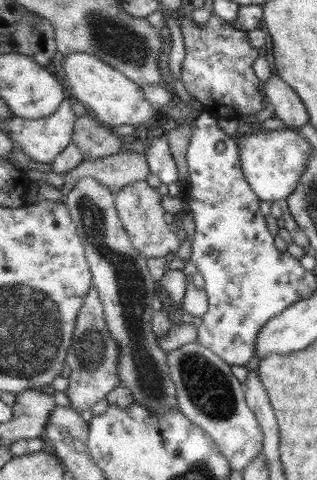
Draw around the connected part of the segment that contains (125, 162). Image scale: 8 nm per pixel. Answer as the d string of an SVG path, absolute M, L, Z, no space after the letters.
M121 152L102 159L89 159L73 169L69 178L76 181L96 177L115 193L135 182L146 180L152 169L146 153Z

